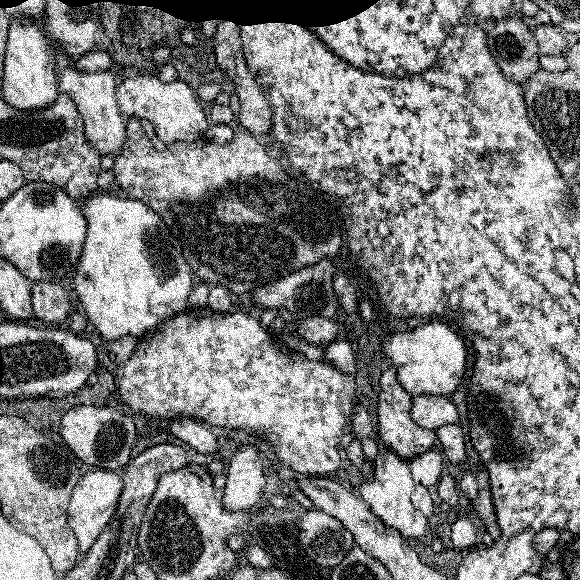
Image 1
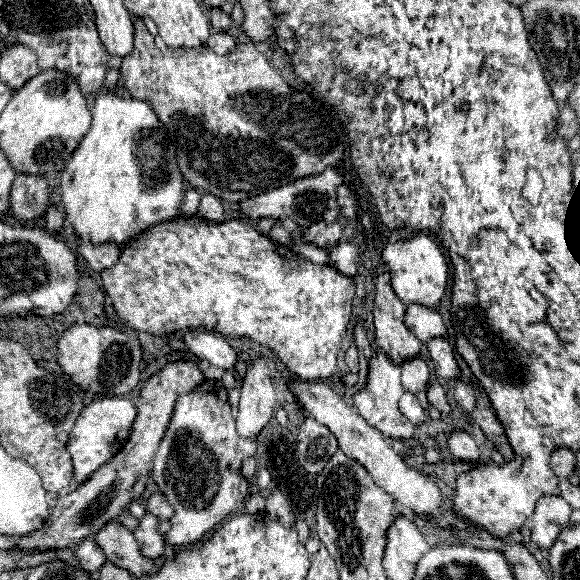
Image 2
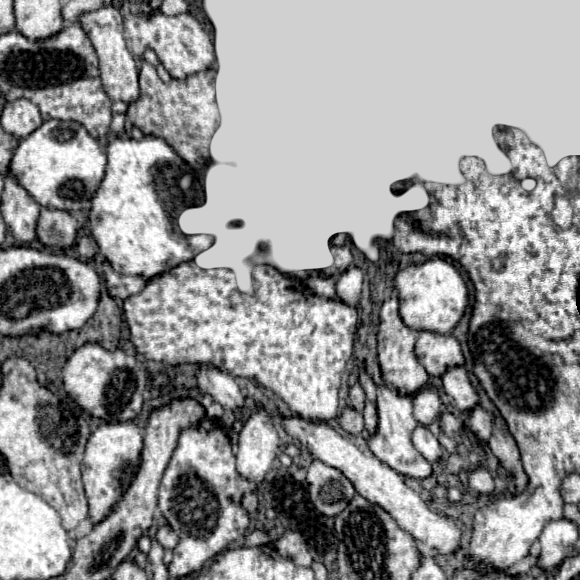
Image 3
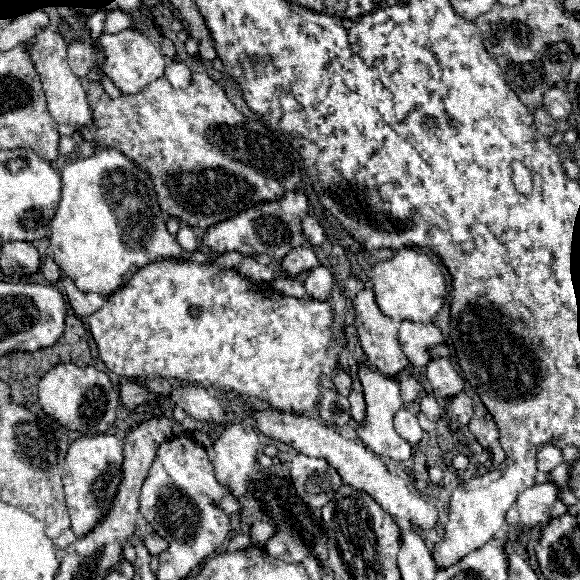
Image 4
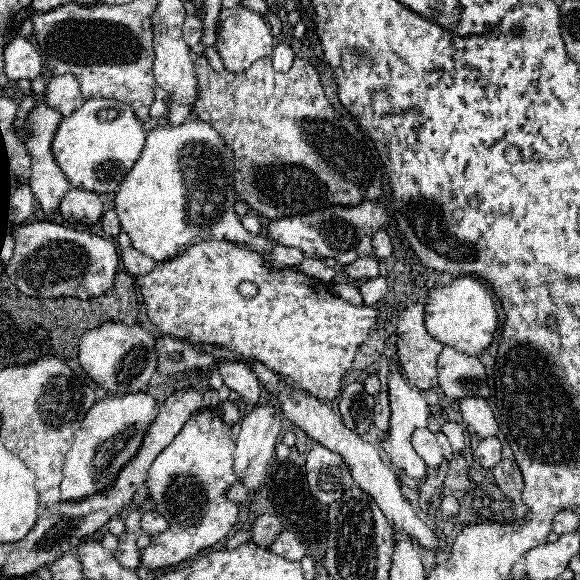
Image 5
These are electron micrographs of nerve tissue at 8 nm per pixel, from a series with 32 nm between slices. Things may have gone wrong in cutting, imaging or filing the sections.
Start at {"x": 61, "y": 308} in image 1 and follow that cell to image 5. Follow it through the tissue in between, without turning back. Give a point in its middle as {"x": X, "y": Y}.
{"x": 80, "y": 206}

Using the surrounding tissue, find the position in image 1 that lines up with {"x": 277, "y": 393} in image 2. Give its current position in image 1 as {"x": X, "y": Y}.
{"x": 269, "y": 482}

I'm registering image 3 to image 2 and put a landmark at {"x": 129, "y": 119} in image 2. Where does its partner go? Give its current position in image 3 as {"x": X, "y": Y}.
{"x": 144, "y": 159}

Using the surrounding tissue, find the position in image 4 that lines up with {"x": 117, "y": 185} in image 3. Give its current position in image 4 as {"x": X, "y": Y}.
{"x": 72, "y": 205}

